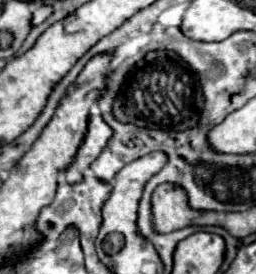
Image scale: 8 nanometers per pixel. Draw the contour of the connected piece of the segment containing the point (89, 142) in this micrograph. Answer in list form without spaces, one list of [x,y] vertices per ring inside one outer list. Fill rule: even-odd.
[[[93,105],[89,111],[89,131],[85,133],[85,139],[77,149],[73,163],[65,169],[65,177],[69,183],[77,183],[81,179],[83,169],[87,169],[91,161],[101,153],[109,137],[111,137],[111,127],[103,121],[99,107]]]

